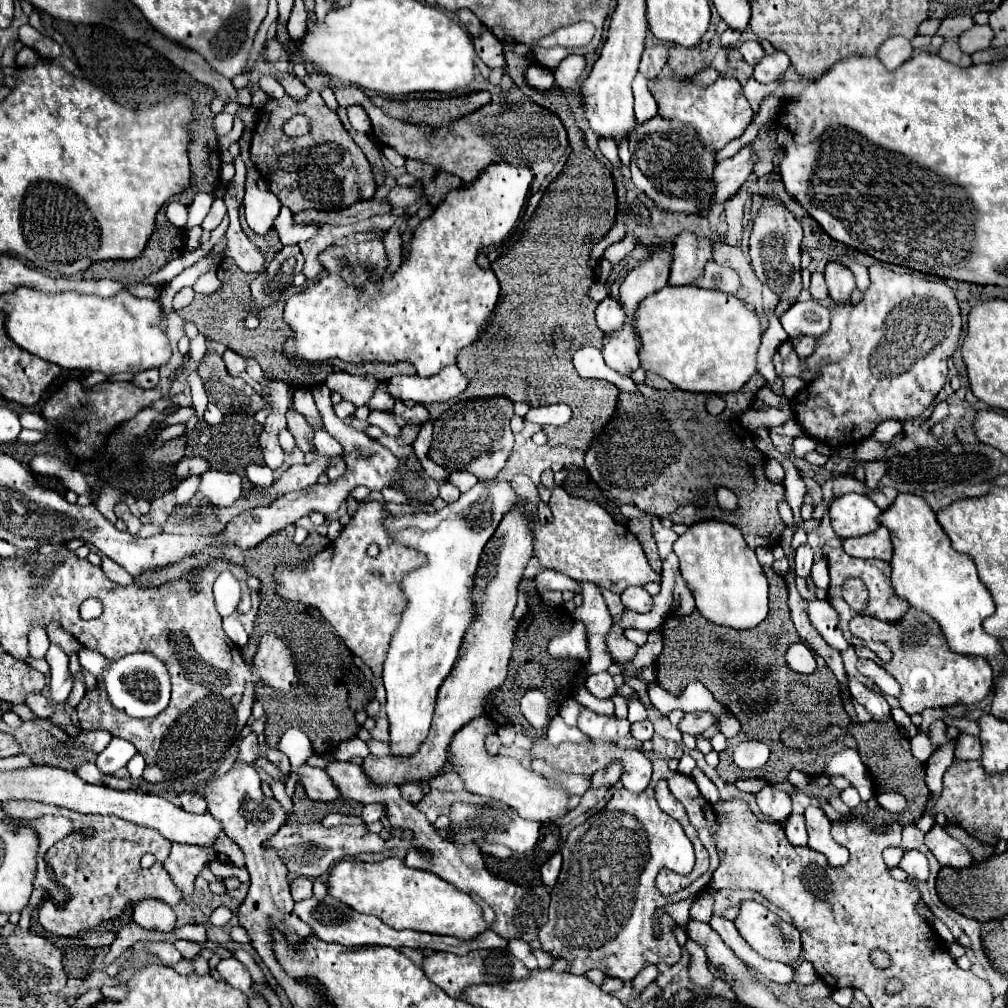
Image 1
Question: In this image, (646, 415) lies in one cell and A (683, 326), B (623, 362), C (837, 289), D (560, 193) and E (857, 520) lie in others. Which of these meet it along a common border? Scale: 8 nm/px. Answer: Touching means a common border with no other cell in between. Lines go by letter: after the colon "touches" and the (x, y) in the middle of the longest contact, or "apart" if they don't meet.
A: touches (691, 391)
B: apart
C: apart
D: touches (607, 423)
E: apart

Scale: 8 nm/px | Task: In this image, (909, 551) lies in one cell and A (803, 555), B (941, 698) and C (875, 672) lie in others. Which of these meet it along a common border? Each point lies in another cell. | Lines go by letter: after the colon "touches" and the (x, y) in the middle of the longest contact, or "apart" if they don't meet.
A: apart
B: touches (944, 636)
C: apart

